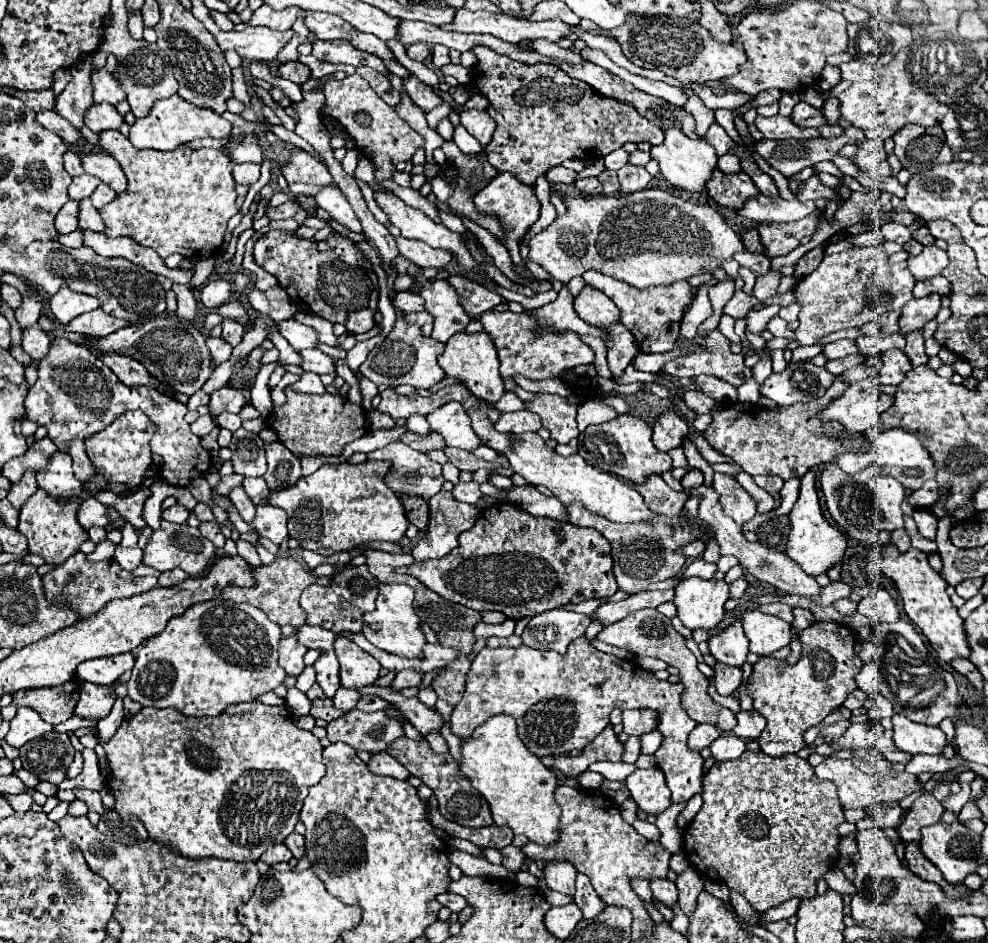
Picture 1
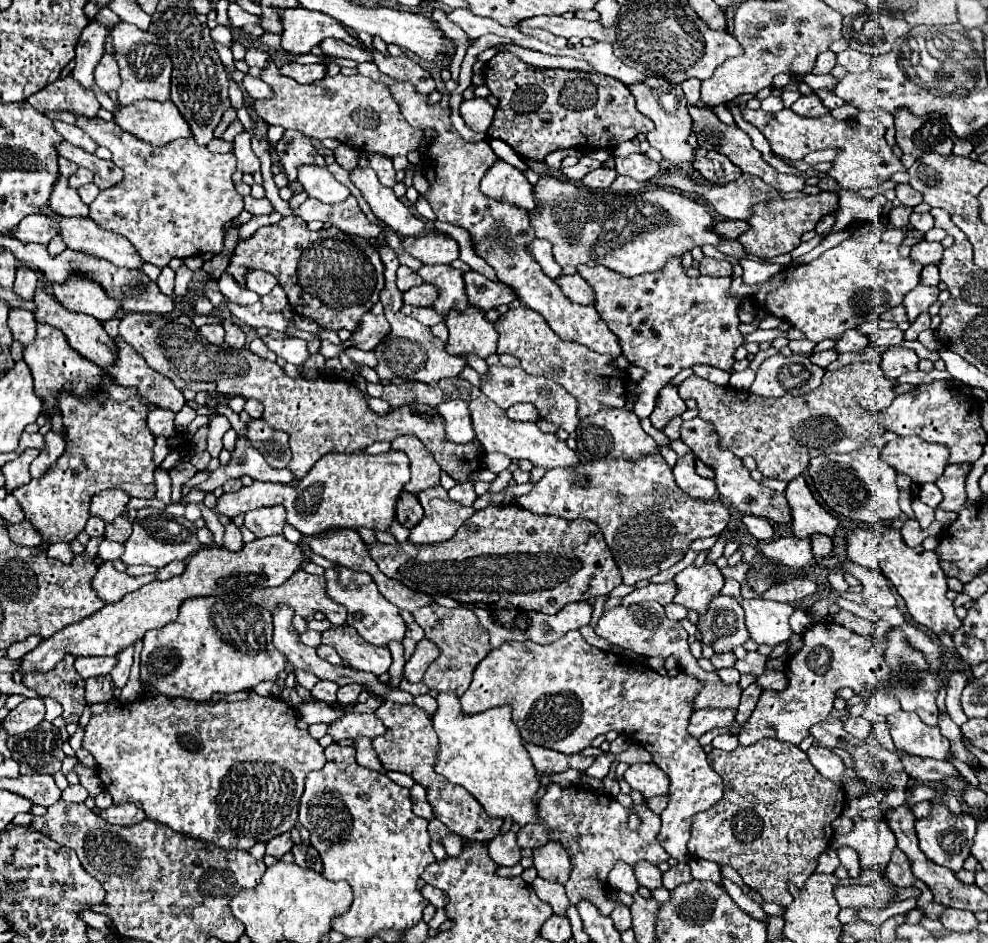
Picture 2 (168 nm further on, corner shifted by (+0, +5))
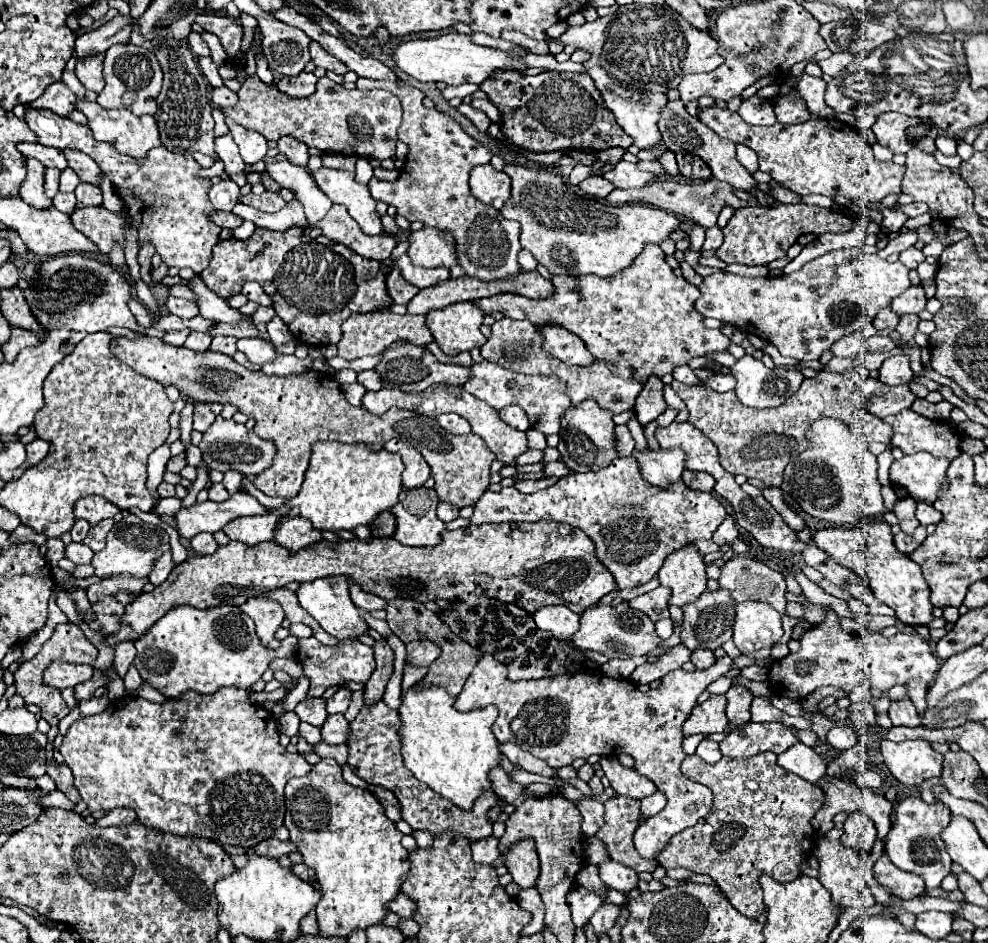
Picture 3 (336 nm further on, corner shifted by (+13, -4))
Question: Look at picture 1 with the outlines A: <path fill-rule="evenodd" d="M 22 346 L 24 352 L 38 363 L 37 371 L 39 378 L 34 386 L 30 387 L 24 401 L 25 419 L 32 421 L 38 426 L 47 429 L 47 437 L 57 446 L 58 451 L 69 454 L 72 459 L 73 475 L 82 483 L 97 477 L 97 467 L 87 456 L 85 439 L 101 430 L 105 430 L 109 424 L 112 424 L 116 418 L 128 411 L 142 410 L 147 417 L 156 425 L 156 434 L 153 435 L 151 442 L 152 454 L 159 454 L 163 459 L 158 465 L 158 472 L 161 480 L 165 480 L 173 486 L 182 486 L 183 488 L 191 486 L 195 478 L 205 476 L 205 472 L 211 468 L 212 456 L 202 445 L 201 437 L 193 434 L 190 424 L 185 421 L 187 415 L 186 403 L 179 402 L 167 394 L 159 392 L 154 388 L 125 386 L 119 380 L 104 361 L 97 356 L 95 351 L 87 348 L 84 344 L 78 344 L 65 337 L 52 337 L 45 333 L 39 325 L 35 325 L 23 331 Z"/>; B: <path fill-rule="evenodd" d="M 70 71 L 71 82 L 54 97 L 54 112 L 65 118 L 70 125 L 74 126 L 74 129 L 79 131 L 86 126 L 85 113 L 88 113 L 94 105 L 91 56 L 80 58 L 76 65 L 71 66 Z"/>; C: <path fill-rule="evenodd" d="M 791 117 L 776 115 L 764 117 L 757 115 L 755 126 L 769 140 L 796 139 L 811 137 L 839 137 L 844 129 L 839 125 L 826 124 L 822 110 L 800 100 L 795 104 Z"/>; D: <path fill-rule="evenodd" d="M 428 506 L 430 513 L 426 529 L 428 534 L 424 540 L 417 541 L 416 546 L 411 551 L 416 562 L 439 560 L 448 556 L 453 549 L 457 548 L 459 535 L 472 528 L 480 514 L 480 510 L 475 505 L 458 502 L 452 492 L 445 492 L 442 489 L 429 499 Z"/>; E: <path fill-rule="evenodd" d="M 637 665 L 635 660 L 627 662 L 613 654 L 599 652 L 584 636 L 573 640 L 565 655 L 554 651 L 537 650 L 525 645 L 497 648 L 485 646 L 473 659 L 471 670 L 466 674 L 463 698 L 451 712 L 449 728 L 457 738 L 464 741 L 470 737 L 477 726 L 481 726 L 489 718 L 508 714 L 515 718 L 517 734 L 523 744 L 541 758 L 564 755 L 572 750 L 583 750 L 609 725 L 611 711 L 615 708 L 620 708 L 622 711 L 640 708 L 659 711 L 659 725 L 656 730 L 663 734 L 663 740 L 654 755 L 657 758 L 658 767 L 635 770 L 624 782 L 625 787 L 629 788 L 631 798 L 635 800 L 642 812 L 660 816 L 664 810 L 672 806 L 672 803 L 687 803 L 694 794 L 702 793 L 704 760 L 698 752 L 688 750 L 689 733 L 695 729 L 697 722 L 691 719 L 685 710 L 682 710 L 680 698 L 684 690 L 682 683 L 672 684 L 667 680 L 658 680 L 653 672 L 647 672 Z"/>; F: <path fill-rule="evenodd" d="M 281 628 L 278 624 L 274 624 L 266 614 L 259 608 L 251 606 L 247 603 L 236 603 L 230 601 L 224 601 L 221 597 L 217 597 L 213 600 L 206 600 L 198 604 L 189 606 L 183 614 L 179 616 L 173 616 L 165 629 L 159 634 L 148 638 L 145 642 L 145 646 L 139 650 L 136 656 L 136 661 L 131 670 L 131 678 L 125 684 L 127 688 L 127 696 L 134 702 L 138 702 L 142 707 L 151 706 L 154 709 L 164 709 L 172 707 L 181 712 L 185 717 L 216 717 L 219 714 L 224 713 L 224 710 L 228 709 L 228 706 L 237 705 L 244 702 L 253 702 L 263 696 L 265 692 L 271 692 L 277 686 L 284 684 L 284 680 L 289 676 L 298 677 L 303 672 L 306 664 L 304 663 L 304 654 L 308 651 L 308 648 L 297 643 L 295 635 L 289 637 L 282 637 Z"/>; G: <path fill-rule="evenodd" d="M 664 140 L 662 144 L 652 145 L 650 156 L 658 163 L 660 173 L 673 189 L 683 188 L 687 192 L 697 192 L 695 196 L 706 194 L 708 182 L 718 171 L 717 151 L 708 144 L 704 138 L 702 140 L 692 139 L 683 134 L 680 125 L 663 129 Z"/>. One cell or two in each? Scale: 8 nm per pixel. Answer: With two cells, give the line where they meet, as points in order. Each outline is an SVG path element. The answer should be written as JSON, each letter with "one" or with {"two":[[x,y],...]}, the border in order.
{"A":{"two":[[53,338],[50,341],[48,351],[38,363]]},"B":"one","C":{"two":[[790,117],[800,127],[816,127],[825,123]]},"D":"one","E":{"two":[[658,766],[664,773],[666,786],[672,802]]},"F":{"two":[[281,636],[278,642],[277,663],[288,674]]},"G":"one"}

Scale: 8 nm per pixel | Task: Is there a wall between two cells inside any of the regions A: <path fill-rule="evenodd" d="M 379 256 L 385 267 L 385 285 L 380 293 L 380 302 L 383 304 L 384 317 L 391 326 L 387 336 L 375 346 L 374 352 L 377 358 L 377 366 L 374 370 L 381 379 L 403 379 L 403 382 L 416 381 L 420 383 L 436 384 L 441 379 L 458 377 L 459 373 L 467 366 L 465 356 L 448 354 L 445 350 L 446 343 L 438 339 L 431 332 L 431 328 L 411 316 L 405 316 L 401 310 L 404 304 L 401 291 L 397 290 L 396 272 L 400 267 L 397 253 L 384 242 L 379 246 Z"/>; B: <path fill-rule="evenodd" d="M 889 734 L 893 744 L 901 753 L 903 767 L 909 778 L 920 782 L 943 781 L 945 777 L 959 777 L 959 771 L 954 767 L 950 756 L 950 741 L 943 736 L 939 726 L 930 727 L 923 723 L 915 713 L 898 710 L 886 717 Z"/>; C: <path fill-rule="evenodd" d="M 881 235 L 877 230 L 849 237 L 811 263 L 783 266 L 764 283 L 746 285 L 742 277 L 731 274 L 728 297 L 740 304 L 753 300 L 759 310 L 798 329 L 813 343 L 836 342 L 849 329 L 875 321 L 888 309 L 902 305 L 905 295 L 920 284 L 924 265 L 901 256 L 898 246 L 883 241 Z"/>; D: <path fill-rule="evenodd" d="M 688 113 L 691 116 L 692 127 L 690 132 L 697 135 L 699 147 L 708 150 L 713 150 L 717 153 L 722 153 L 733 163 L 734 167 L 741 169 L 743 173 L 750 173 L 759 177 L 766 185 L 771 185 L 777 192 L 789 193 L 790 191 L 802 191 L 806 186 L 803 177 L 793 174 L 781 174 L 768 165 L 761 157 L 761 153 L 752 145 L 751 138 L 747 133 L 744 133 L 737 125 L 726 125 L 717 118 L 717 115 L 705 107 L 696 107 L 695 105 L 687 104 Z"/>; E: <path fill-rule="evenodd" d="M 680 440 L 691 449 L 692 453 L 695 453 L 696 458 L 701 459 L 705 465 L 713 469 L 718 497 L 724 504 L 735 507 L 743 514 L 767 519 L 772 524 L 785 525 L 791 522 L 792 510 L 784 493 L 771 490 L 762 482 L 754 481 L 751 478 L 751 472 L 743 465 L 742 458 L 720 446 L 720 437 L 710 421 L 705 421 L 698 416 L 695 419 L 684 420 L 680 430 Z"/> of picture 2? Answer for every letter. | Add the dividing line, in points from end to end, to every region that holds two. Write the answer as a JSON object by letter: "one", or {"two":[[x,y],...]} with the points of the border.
{"A":"one","B":{"two":[[901,755],[913,755],[923,759],[949,759]]},"C":"one","D":"one","E":"one"}

